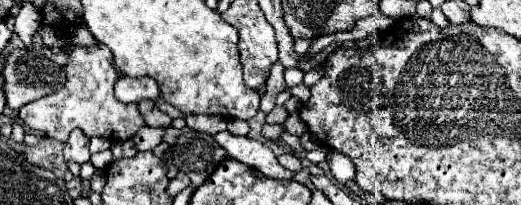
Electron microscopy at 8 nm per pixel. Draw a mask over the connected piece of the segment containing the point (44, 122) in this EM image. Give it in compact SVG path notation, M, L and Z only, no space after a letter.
M104 44L94 46L70 46L64 50L68 62L64 70L68 74L68 82L64 88L22 106L18 116L24 126L44 132L56 140L68 140L74 128L82 128L88 136L104 136L110 140L130 140L134 134L144 128L144 118L140 118L140 110L136 104L124 104L114 96L114 84L118 74L112 68L112 52Z

